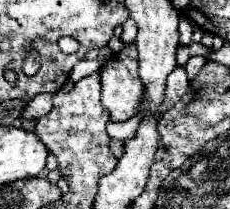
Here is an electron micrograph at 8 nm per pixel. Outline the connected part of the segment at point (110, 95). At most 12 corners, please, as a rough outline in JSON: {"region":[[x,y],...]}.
{"region":[[133,45],[99,71],[111,121],[139,113],[145,85]]}

